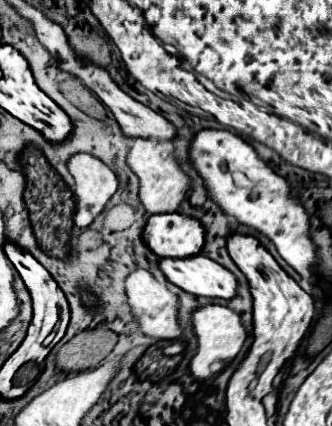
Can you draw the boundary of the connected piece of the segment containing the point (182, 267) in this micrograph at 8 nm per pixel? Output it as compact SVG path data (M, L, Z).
M202 254L192 258L162 258L160 268L172 284L194 296L232 300L238 294L236 276Z

